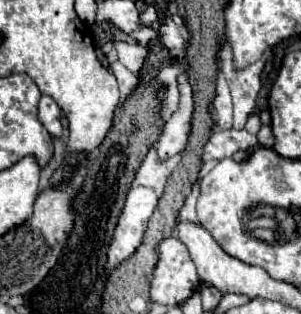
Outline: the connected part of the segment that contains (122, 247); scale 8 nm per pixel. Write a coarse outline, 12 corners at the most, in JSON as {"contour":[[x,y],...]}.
{"contour":[[130,188],[106,254],[118,268],[142,244],[158,204],[152,188]]}

